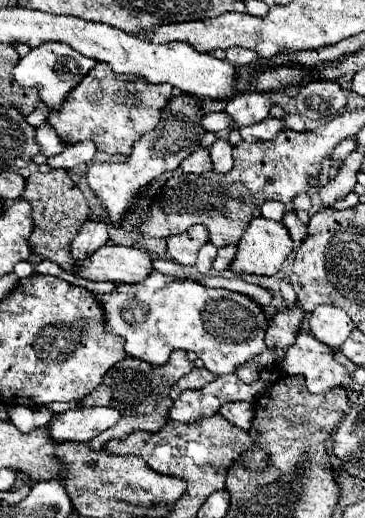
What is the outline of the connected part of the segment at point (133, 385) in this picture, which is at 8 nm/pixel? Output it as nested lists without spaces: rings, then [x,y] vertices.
[[[175,350],[171,354],[171,358],[167,360],[167,364],[163,366],[153,366],[147,364],[139,358],[125,358],[121,362],[117,362],[113,368],[109,368],[109,372],[105,374],[105,380],[79,402],[79,408],[93,408],[93,406],[109,406],[109,408],[117,408],[121,412],[121,420],[101,432],[99,436],[95,436],[89,442],[89,448],[99,450],[103,448],[111,438],[123,440],[133,432],[145,430],[145,432],[159,432],[165,422],[169,420],[169,408],[171,408],[171,400],[167,396],[167,388],[173,386],[181,376],[185,376],[189,370],[193,368],[193,362],[187,360],[187,354],[183,350]]]

